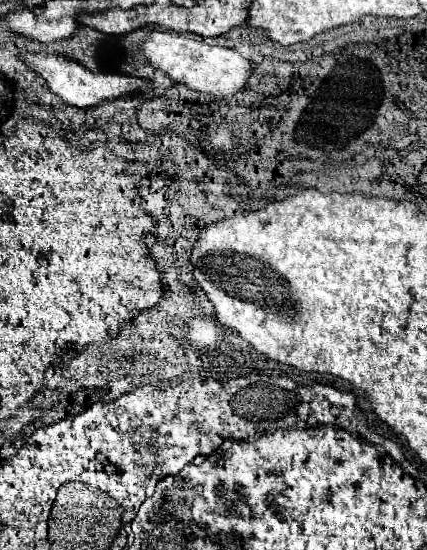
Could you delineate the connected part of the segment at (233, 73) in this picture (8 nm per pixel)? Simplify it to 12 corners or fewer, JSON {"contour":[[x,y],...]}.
{"contour":[[149,31],[141,55],[217,99],[247,85],[251,61],[189,35]]}

